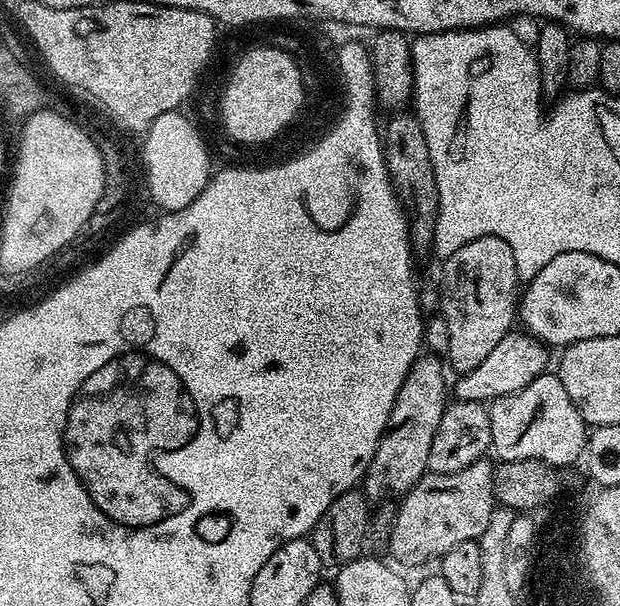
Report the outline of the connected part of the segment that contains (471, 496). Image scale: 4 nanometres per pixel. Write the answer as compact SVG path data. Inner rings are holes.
M484 457L469 465L469 469L448 475L428 473L402 496L400 503L403 504L398 504L395 521L389 528L391 555L396 564L408 563L415 567L430 559L435 561L449 553L453 545L470 539L477 541L483 536L485 525L489 525L489 517L493 517L497 506L495 467L489 460Z

